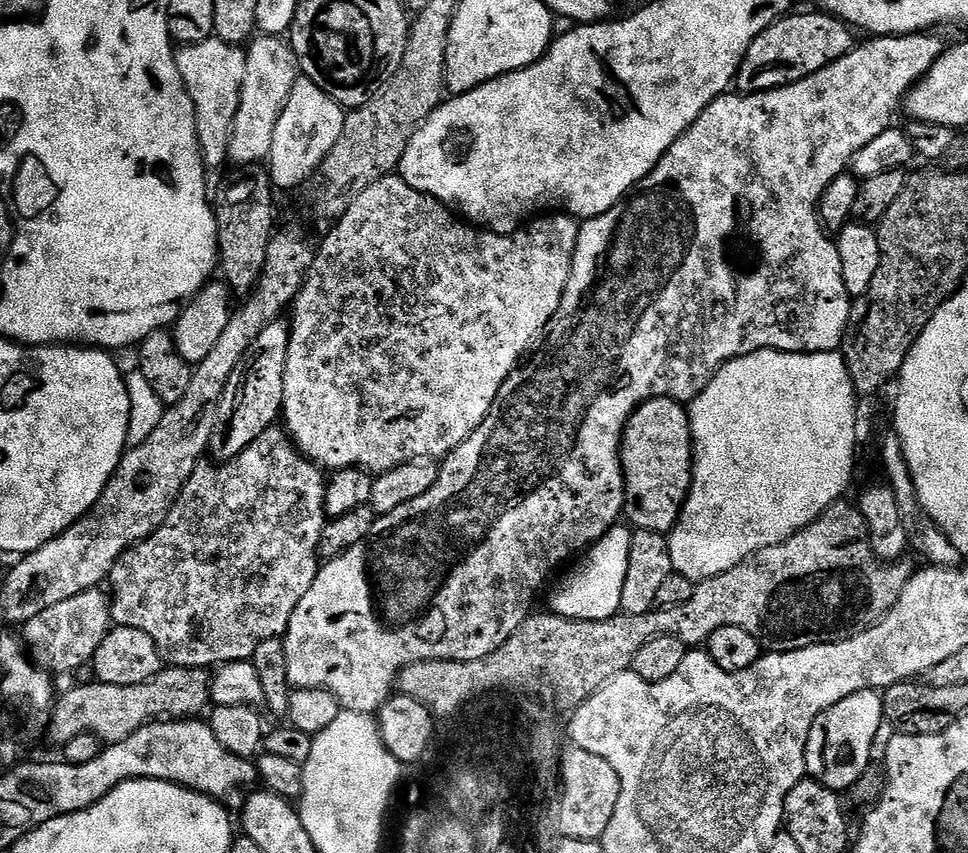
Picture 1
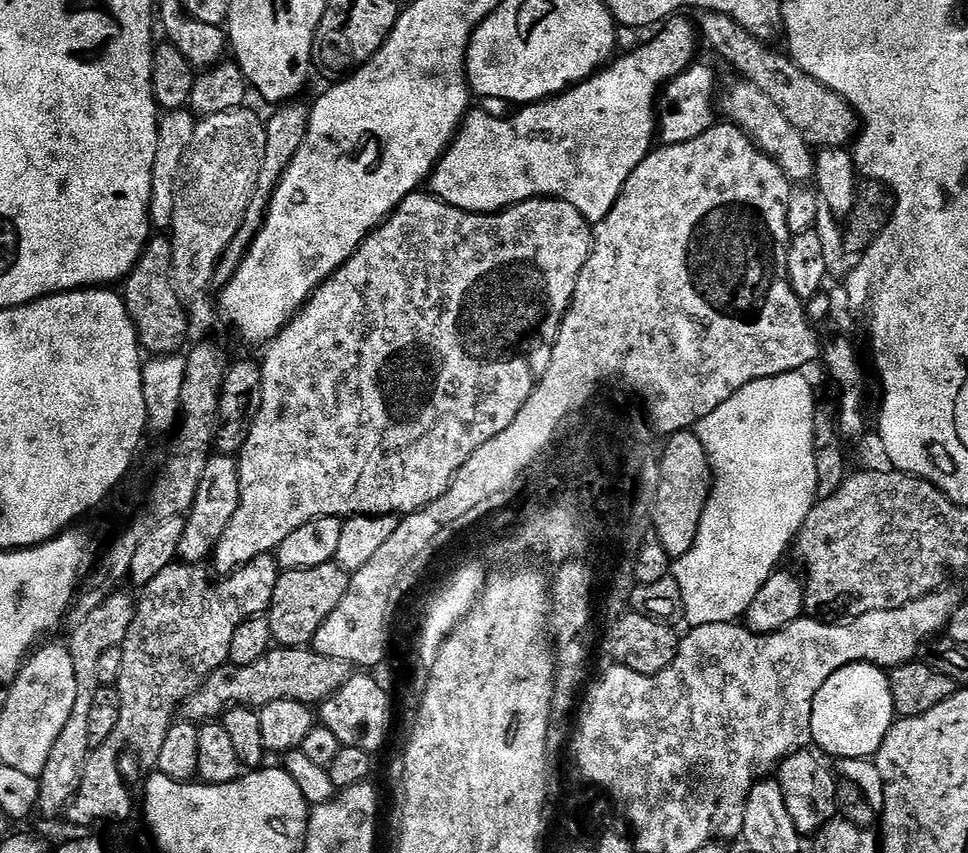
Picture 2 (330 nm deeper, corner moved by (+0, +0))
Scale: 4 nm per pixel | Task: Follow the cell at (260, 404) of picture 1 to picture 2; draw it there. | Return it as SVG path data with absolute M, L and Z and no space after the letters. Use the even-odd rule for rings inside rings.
M213 454L206 462L202 482L198 482L198 494L194 494L192 508L188 511L182 530L182 542L178 542L178 557L183 563L197 566L205 563L204 559L215 553L230 518L238 511L240 497L240 466L237 457Z

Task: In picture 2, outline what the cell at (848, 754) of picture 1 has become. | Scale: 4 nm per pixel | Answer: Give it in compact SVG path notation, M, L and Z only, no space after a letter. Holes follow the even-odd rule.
M865 663L842 666L842 670L834 670L834 674L826 678L822 690L814 694L810 718L812 744L825 757L836 756L837 761L872 758L896 719L896 707L885 669Z

